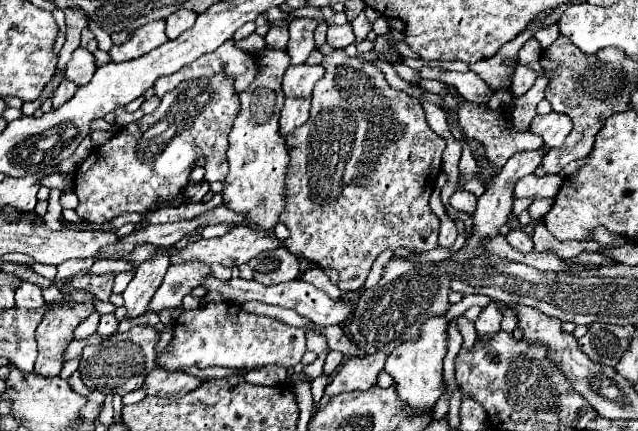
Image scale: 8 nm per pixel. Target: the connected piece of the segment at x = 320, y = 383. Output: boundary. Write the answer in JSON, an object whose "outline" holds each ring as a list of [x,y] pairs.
{"outline":[[[319,375],[319,377],[311,383],[311,391],[313,391],[313,415],[315,415],[317,409],[319,409],[319,401],[321,401],[321,397],[323,397],[323,389],[327,387],[329,379],[331,379],[331,377],[327,377],[327,375]]]}

